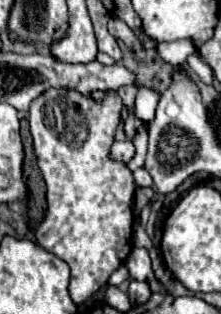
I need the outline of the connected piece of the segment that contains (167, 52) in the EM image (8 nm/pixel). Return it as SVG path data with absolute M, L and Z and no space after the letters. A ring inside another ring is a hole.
M175 40L175 42L161 42L157 44L157 56L163 64L171 64L177 66L181 62L187 60L187 56L195 54L195 44L193 40Z

